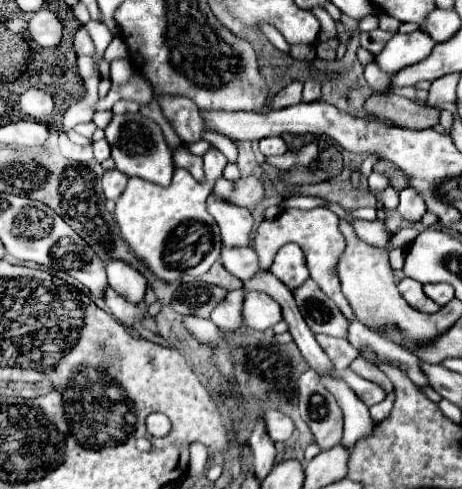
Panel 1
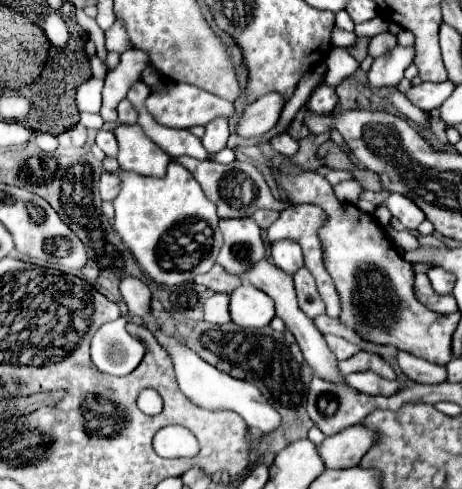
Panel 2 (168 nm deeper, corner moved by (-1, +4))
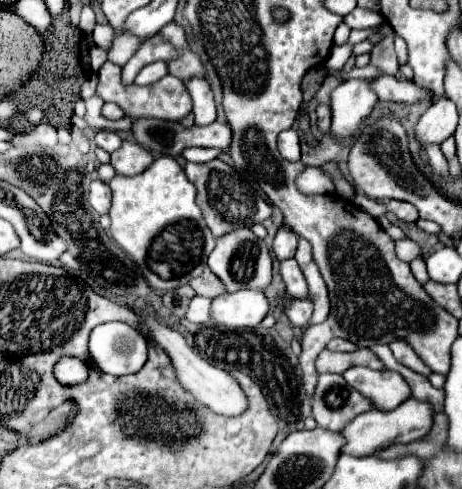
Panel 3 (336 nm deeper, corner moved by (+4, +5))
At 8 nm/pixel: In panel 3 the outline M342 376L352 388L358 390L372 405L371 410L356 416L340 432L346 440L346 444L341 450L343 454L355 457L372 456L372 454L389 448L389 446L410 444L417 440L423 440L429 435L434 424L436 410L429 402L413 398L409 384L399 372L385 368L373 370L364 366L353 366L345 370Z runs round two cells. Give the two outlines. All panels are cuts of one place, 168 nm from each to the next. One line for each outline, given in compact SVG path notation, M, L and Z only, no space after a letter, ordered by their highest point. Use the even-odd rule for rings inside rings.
M353 366L345 370L342 376L352 388L371 402L374 410L394 410L412 395L407 381L394 370Z
M413 395L399 404L394 410L368 410L356 416L340 432L346 440L341 452L355 457L372 456L372 454L376 454L380 450L384 450L384 448L389 448L389 446L405 445L417 440L423 440L429 435L429 431L434 424L434 416L436 416L434 407L429 402L413 398Z

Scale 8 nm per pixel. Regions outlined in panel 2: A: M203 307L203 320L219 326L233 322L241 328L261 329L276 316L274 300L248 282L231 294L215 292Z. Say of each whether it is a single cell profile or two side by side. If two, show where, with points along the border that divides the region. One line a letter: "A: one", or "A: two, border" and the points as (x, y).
A: two, border (230, 294), (228, 310), (231, 321)

